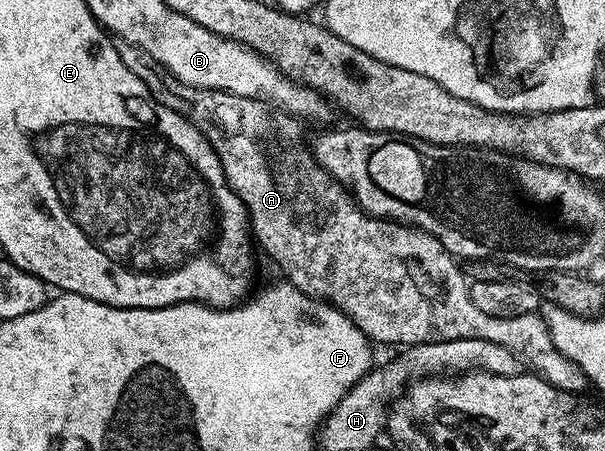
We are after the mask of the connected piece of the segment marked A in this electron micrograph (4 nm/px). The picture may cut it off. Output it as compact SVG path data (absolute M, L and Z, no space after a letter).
M120 42L118 48L119 56L123 64L125 64L134 75L141 77L141 81L151 90L151 94L156 97L161 97L161 102L163 102L166 107L186 117L209 141L209 145L215 150L217 157L221 161L221 169L225 173L228 185L235 190L235 195L242 201L243 206L247 208L249 227L253 232L254 242L258 244L258 246L260 243L260 245L263 246L264 253L283 270L282 278L286 280L286 282L292 283L293 286L297 289L301 289L306 295L314 295L316 298L327 300L328 303L332 303L334 307L345 312L345 314L365 332L372 344L400 343L398 346L404 349L417 346L419 343L456 341L457 338L480 338L484 341L493 341L495 345L501 345L511 350L519 359L523 360L524 364L526 364L534 374L545 380L549 385L556 387L557 390L570 391L572 393L586 392L586 387L589 387L589 380L586 373L584 373L573 360L569 357L565 357L565 353L561 353L561 349L557 349L557 345L553 345L551 334L547 328L547 323L543 320L542 314L532 313L530 315L522 315L521 317L505 317L502 319L501 317L493 317L489 313L477 309L477 305L473 305L473 301L471 300L469 280L467 276L464 275L463 268L457 262L455 256L448 253L445 249L445 245L441 245L441 241L437 237L425 233L419 227L414 227L405 222L393 219L378 219L363 212L354 197L351 196L350 191L342 187L328 171L321 169L318 163L315 162L312 148L308 146L308 144L307 147L303 144L304 124L296 119L295 116L289 115L286 111L281 111L277 107L272 107L270 103L263 103L260 99L237 97L228 91L210 91L209 89L201 89L200 87L186 87L183 83L174 81L168 82L169 85L166 87L166 85L155 76L157 65L153 61L153 57L149 57L149 53L145 53L141 49L137 49L133 45L129 45L125 42Z

